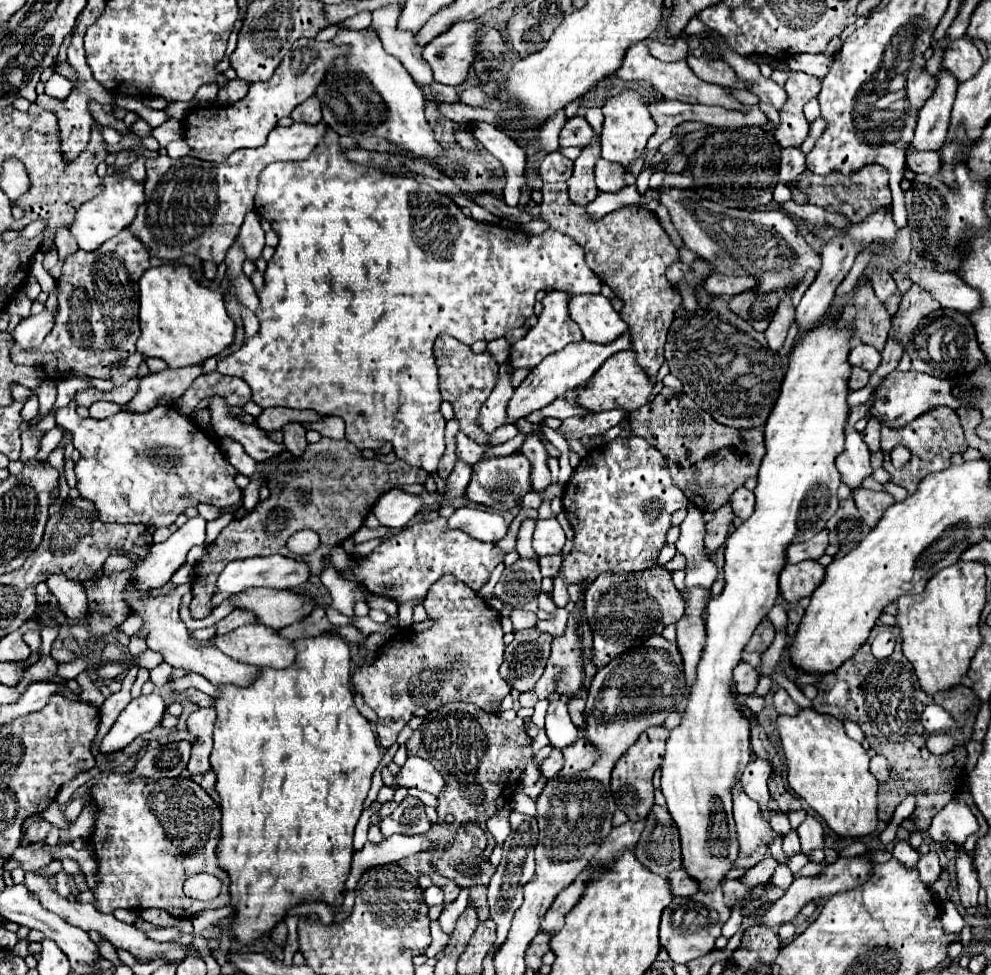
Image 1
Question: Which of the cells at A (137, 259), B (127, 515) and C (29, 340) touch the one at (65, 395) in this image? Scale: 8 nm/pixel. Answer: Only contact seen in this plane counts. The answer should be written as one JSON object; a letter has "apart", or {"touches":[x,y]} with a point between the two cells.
{"A":{"touches":[64,378]},"B":{"touches":[64,405]},"C":"apart"}

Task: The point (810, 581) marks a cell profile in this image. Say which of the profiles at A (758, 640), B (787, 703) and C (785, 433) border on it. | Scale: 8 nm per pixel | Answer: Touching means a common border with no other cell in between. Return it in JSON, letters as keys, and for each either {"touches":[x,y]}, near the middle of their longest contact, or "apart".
{"A":"apart","B":"apart","C":{"touches":[778,579]}}

